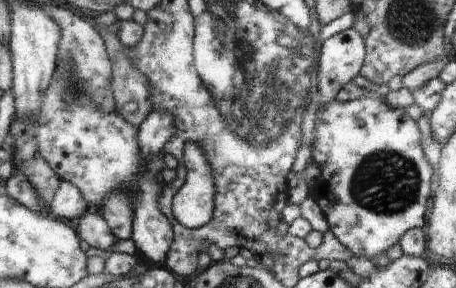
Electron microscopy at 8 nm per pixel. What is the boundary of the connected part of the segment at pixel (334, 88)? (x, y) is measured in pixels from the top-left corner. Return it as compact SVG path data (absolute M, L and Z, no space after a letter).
M352 27L324 40L321 45L318 86L324 105L318 113L360 74L366 54L364 39Z

